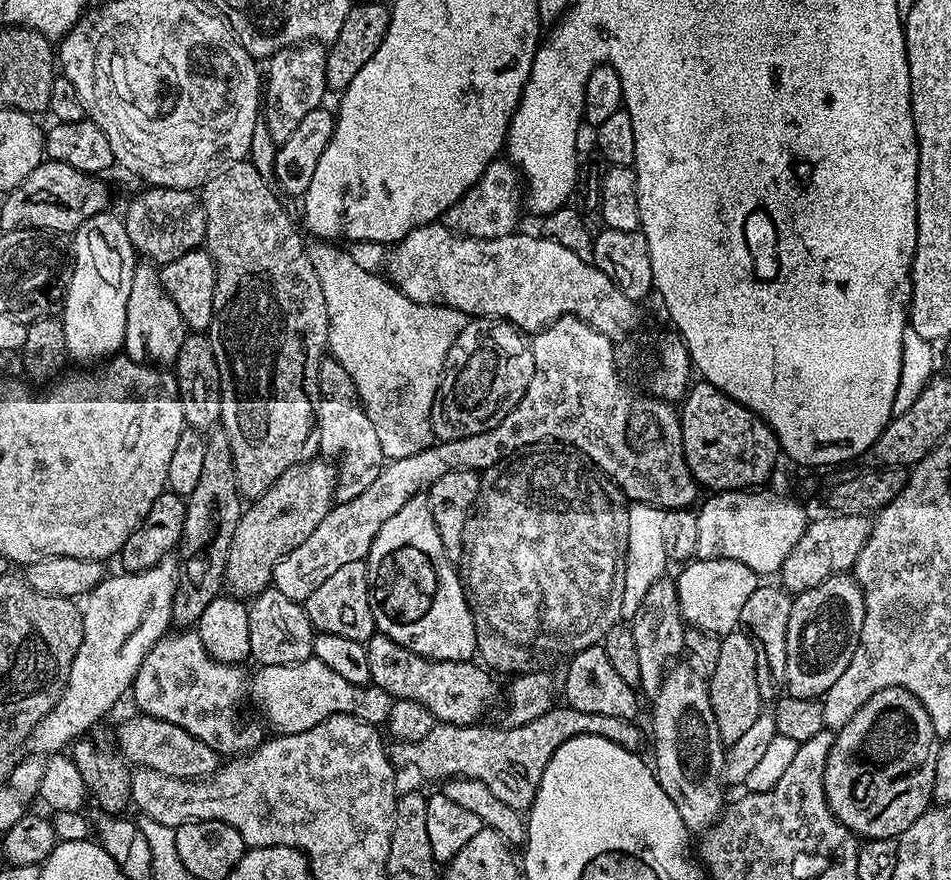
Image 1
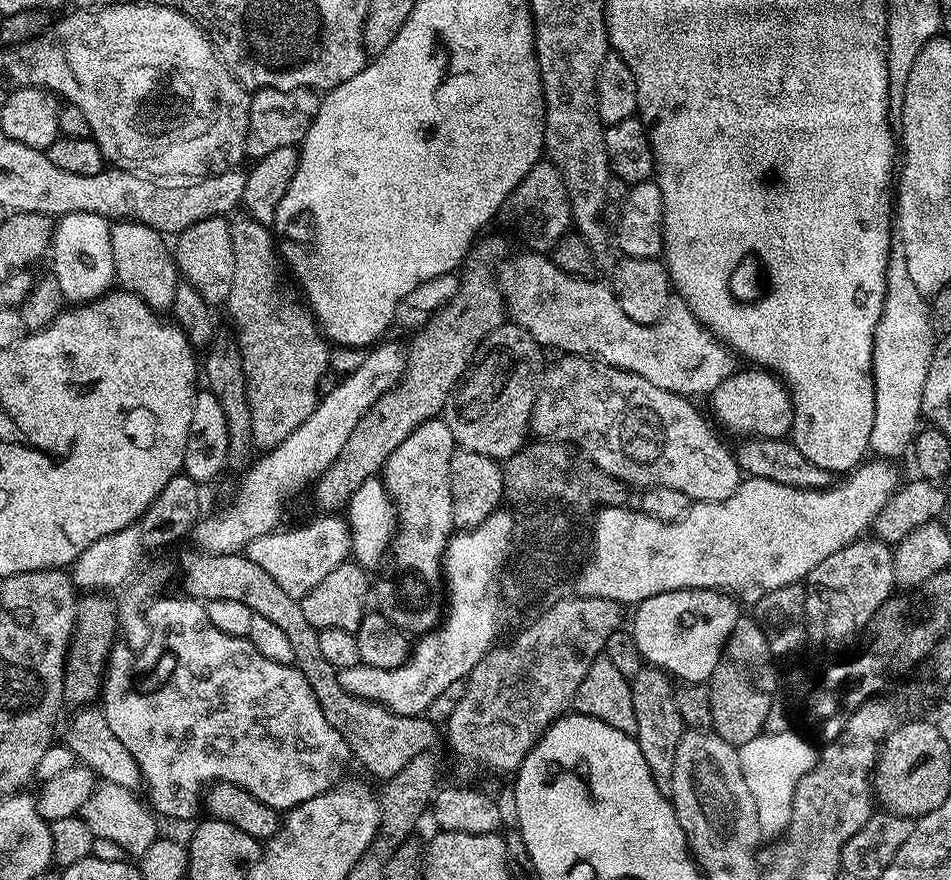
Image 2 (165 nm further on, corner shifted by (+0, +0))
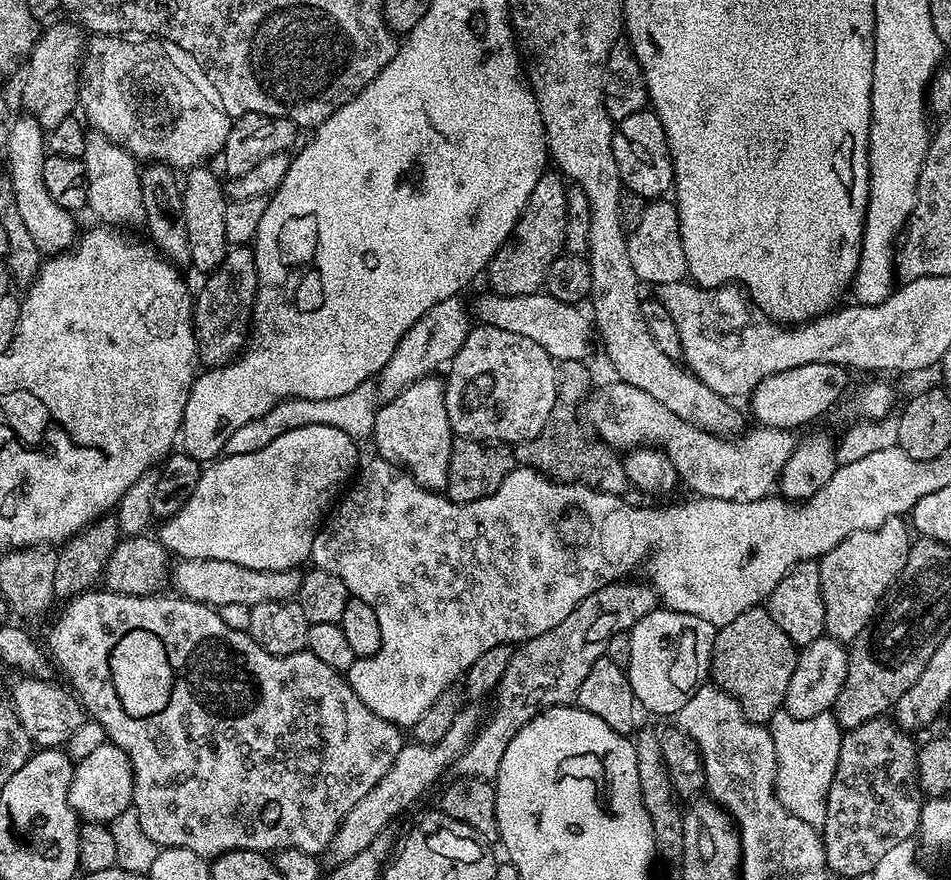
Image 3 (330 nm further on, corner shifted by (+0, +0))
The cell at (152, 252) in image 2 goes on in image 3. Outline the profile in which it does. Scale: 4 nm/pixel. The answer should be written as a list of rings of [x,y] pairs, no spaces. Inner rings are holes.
[[[92,130],[86,138],[86,150],[83,154],[88,179],[87,211],[97,216],[104,226],[124,226],[120,224],[144,224],[144,203],[142,202],[142,186],[140,185],[140,168],[135,156],[131,156],[121,146]]]

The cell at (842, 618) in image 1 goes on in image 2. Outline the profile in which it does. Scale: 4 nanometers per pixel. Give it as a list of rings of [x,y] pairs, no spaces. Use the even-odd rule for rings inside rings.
[[[861,538],[852,544],[847,544],[842,550],[838,550],[834,554],[830,554],[830,558],[825,558],[824,561],[818,562],[818,566],[814,566],[814,570],[810,570],[810,574],[806,578],[806,583],[804,584],[804,597],[806,598],[806,618],[808,619],[808,639],[806,641],[807,647],[813,648],[820,656],[836,656],[832,658],[840,658],[843,652],[851,653],[852,647],[856,644],[856,639],[863,637],[865,635],[867,626],[869,622],[874,618],[874,614],[887,602],[887,600],[893,595],[894,589],[892,587],[897,587],[898,581],[896,578],[896,557],[894,555],[893,549],[889,545],[885,544],[883,541],[877,538]]]

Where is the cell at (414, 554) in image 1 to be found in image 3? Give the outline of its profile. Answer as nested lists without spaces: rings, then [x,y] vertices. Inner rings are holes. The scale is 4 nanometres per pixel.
[[[443,379],[416,380],[393,400],[377,407],[372,436],[376,440],[379,459],[389,460],[413,476],[423,488],[444,490],[448,486],[448,467],[454,433],[446,414]]]

